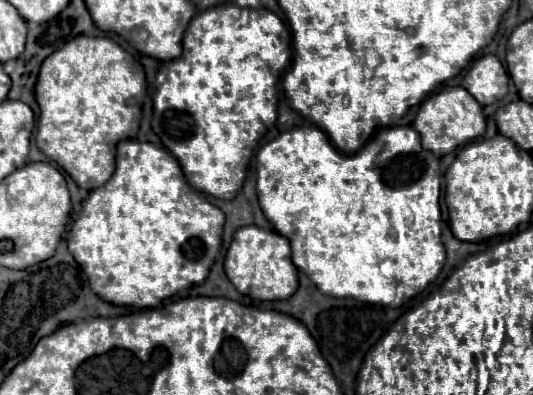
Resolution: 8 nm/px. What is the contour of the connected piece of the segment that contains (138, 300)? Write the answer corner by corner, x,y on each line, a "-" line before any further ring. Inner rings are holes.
123,140
117,144
117,166
115,166
115,172
111,176
111,180
99,188
99,190
93,190
89,194
89,198
85,200
83,204
83,210
81,210
81,216
73,222
71,226
71,232
69,232
69,252
73,254
75,262
81,266
81,270
87,274
89,278
89,286
91,290
101,296
105,302
111,302
111,304
117,304
117,306
135,306
135,308
155,308
161,300
177,294
179,290
183,288
189,288
193,284
201,284
207,274
209,274
209,268
219,252
219,246
221,246
221,234
223,234
223,224
225,224
225,214
215,208
211,202
207,202
197,190
193,190
187,182
185,182
185,176
183,176
183,170
177,162
175,156
171,156
165,148
157,148
155,144
151,142
137,142
137,140

